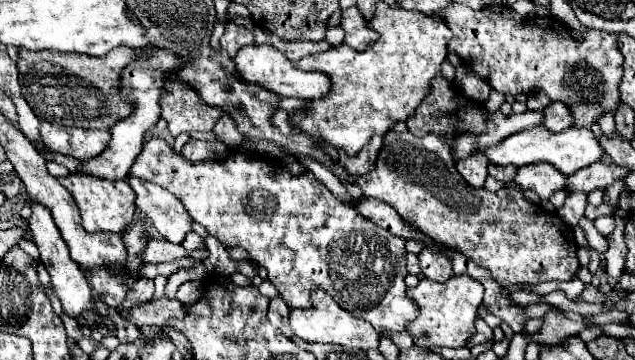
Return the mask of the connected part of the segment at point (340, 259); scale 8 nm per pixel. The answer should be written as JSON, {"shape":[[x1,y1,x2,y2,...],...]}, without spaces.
{"shape":[[150,138,148,142,144,142,142,164,140,164,140,154,138,154,138,158,136,158,134,166,130,168,130,174,128,174,128,176,130,176,130,178,148,180,148,182,154,182,154,184,166,188,168,192,172,192,176,198,182,200,182,204,184,204,186,210,190,212,192,220,198,222,198,224,202,224,202,226,210,232,210,236,216,236,216,238,218,238,224,246,228,246,228,248,240,246,240,248,248,250,252,262,258,264,258,266,262,266,262,268,266,268,266,272,268,272,268,276,270,276,270,282,276,286,276,290,282,294,282,298,286,300,286,304,292,306,292,308,308,308,308,306,310,306,310,300,308,300,308,298,310,298,310,290,312,290,312,288,322,288,322,290,328,292,344,310,348,310,350,314,354,314,354,316,366,320,368,324,374,326,374,330,380,332,380,336,386,336,386,338,390,338,392,334,404,332,404,330,406,330,406,324,418,316,418,306,416,306,414,300,408,298,408,294,406,294,406,288,408,288,408,286,406,286,406,282,404,282,404,278,406,278,406,274,408,274,408,272,406,272,406,250,404,250,406,240,400,238,400,236,394,236,394,234,390,234,390,232,386,232,386,230,382,230,382,228,378,228,374,222,368,222,368,218,364,218,362,214,358,214,358,210,356,210,354,206,342,204,338,198,332,196,332,192,330,192,324,184,320,184,320,182,314,178,312,172,306,172,304,178,298,178,298,176,292,176,284,166,280,166,280,162,276,162,276,160,272,160,270,157,264,156,263,158,259,155,256,155,255,159,247,155,243,150,233,150,232,154,226,158,226,164,222,164,222,162,190,164,190,162,186,162,178,152,174,152,174,150,166,144,166,140,162,140,162,138]]}

